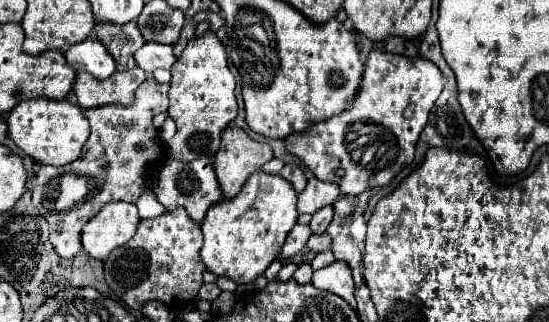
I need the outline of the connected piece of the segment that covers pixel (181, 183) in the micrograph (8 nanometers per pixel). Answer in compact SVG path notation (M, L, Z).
M166 158L164 164L158 168L156 176L154 176L154 184L152 190L158 198L158 202L166 208L166 210L174 210L174 208L184 208L188 212L188 216L194 222L202 222L206 210L214 204L222 200L222 190L218 186L216 180L216 172L214 172L214 164L210 158L198 158L192 162L184 162L178 158Z

